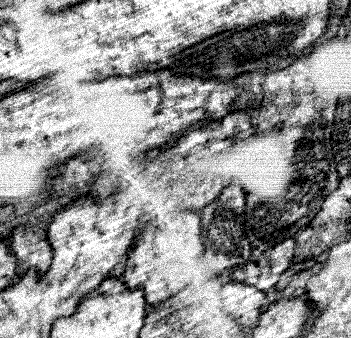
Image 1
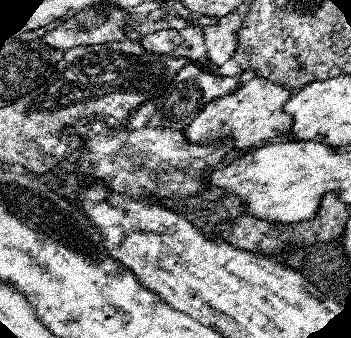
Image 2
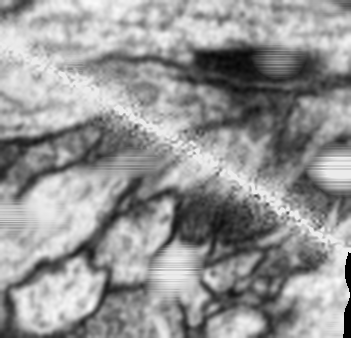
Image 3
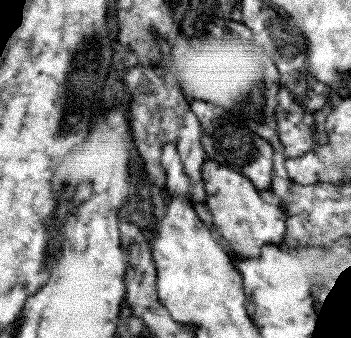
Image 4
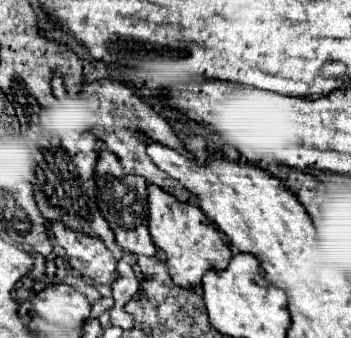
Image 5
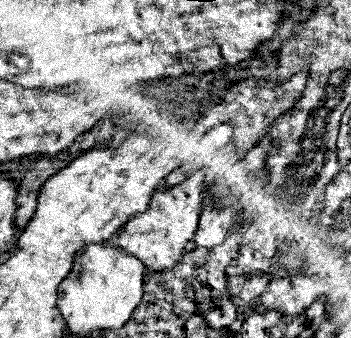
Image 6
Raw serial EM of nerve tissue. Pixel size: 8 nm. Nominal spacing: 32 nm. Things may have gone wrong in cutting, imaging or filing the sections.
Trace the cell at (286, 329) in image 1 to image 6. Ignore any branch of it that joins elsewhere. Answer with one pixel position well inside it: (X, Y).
(292, 295)

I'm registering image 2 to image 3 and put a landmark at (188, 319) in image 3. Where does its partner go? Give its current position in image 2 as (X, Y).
(237, 25)

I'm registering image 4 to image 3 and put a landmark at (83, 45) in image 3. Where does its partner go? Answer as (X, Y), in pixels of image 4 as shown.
(25, 241)

